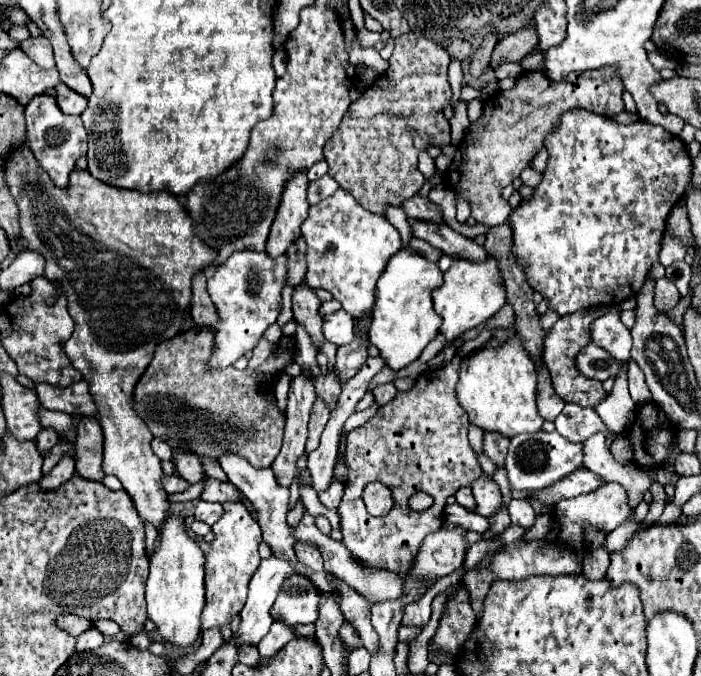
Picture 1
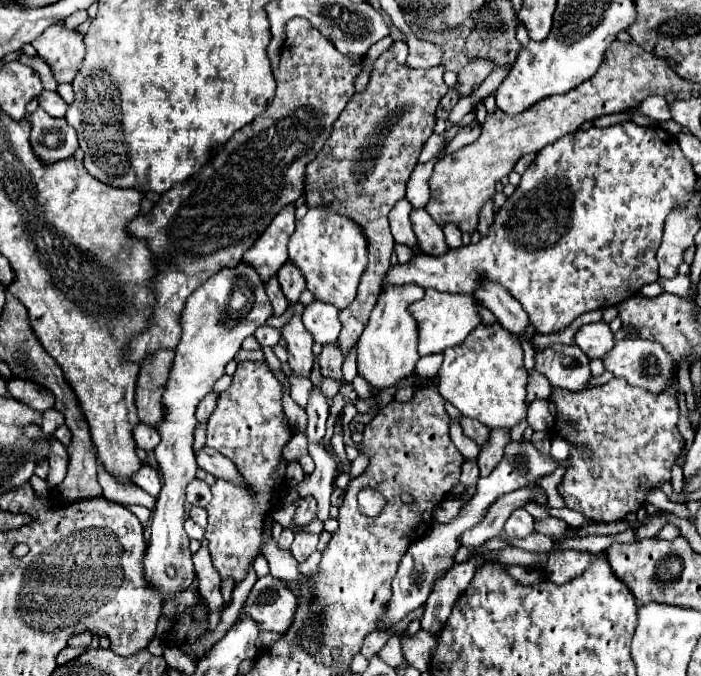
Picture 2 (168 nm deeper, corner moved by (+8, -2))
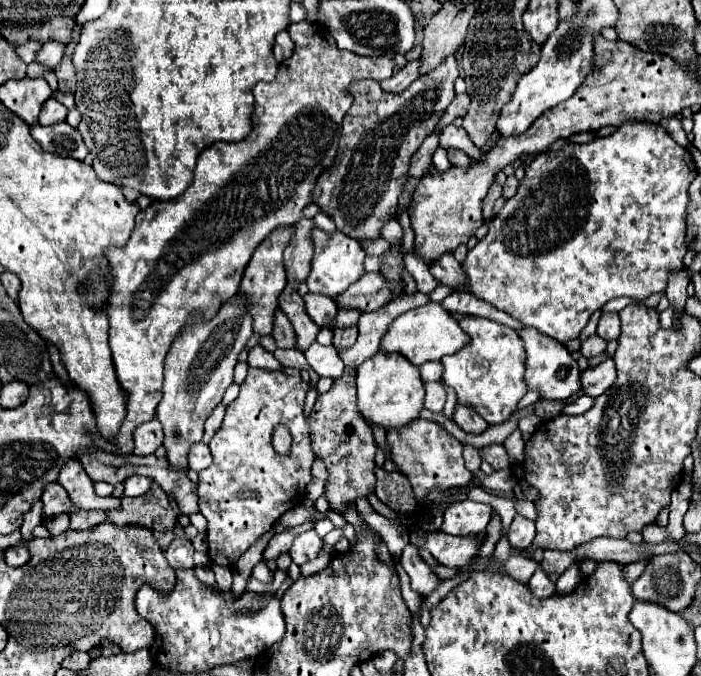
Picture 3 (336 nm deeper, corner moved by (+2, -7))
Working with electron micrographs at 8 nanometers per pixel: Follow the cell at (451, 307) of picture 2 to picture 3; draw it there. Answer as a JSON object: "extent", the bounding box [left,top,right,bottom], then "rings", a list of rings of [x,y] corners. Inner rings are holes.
{"extent":[379,303,469,365],"rings":[[[427,303],[423,307],[411,309],[403,315],[399,315],[381,337],[379,349],[385,353],[399,353],[405,359],[409,359],[413,365],[423,365],[427,361],[439,361],[443,355],[451,355],[459,351],[465,343],[469,343],[467,333],[459,327],[457,319],[449,315],[439,303]]]}

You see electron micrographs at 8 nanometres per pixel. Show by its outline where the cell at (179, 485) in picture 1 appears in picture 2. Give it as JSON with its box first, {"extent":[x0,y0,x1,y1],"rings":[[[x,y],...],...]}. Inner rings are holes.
{"extent":[133,466,161,496],"rings":[[[143,466],[135,476],[133,476],[133,482],[143,488],[147,494],[151,496],[157,496],[161,492],[161,480],[159,480],[159,474],[149,468],[149,466]]]}

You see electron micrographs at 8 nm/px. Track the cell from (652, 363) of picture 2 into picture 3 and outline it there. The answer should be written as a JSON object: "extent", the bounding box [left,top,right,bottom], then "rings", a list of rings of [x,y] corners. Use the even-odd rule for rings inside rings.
{"extent":[581,359,615,397],"rings":[[[605,359],[599,365],[593,365],[581,373],[581,391],[591,397],[603,395],[611,383],[615,381],[615,363],[613,359]]]}

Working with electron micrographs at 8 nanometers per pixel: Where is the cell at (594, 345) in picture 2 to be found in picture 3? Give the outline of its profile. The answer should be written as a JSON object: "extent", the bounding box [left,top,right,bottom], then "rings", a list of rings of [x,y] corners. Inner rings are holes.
{"extent":[581,333,607,357],"rings":[[[595,333],[595,335],[587,337],[587,339],[581,343],[581,353],[583,353],[585,357],[597,357],[597,355],[601,355],[601,353],[605,351],[605,347],[607,347],[607,341],[601,339],[601,337]]]}

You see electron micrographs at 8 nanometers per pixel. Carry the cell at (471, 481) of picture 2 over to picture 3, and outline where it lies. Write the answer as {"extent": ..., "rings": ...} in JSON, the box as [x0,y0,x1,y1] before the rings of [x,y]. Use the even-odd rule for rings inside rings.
{"extent":[463,445,481,471],"rings":[[[463,445],[463,459],[465,459],[465,467],[469,471],[477,471],[479,465],[481,465],[479,449],[475,449],[473,445]]]}

